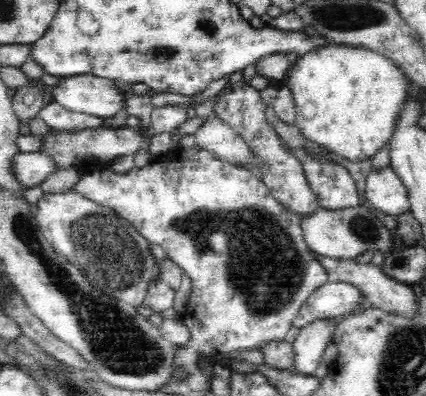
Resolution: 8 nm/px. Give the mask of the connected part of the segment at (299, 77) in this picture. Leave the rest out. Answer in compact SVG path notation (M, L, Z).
M350 45L320 46L319 49L301 55L291 67L288 78L282 83L292 94L295 106L294 125L310 142L326 149L332 155L346 158L352 163L372 159L381 148L389 144L395 129L396 118L408 96L408 80L404 70L380 53L364 46Z

